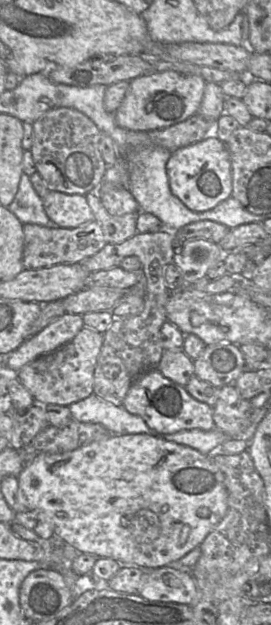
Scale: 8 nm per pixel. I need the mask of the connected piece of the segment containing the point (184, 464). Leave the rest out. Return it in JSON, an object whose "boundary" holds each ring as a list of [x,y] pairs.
{"boundary":[[[111,434],[107,438],[93,441],[73,451],[53,454],[40,454],[24,465],[17,476],[18,486],[24,494],[29,510],[41,510],[53,521],[54,538],[62,544],[69,544],[80,553],[88,553],[98,558],[111,558],[123,566],[139,568],[160,568],[178,562],[187,553],[199,547],[208,534],[221,522],[228,510],[228,493],[224,476],[210,456],[186,445],[169,442],[149,434]]]}

